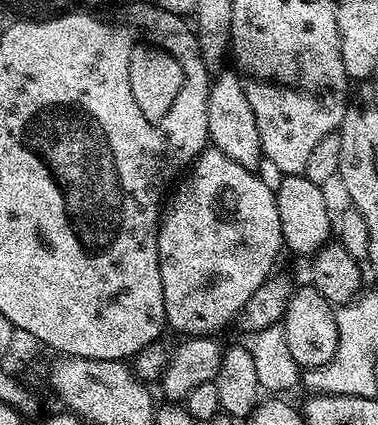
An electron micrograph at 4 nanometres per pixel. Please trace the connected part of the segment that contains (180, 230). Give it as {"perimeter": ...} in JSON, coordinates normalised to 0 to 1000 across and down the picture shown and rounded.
{"perimeter":[[[550,344],[481,416],[484,435],[450,454],[429,492],[421,522],[421,624],[437,739],[442,762],[484,781],[474,786],[487,793],[566,793],[579,786],[569,781],[585,779],[598,762],[608,765],[648,711],[669,701],[669,682],[680,682],[680,673],[690,673],[720,647],[725,631],[717,628],[738,591],[751,591],[728,454],[720,435],[706,435],[685,409],[683,402],[638,391],[638,381],[616,381],[606,362],[585,362],[585,353]]]}

